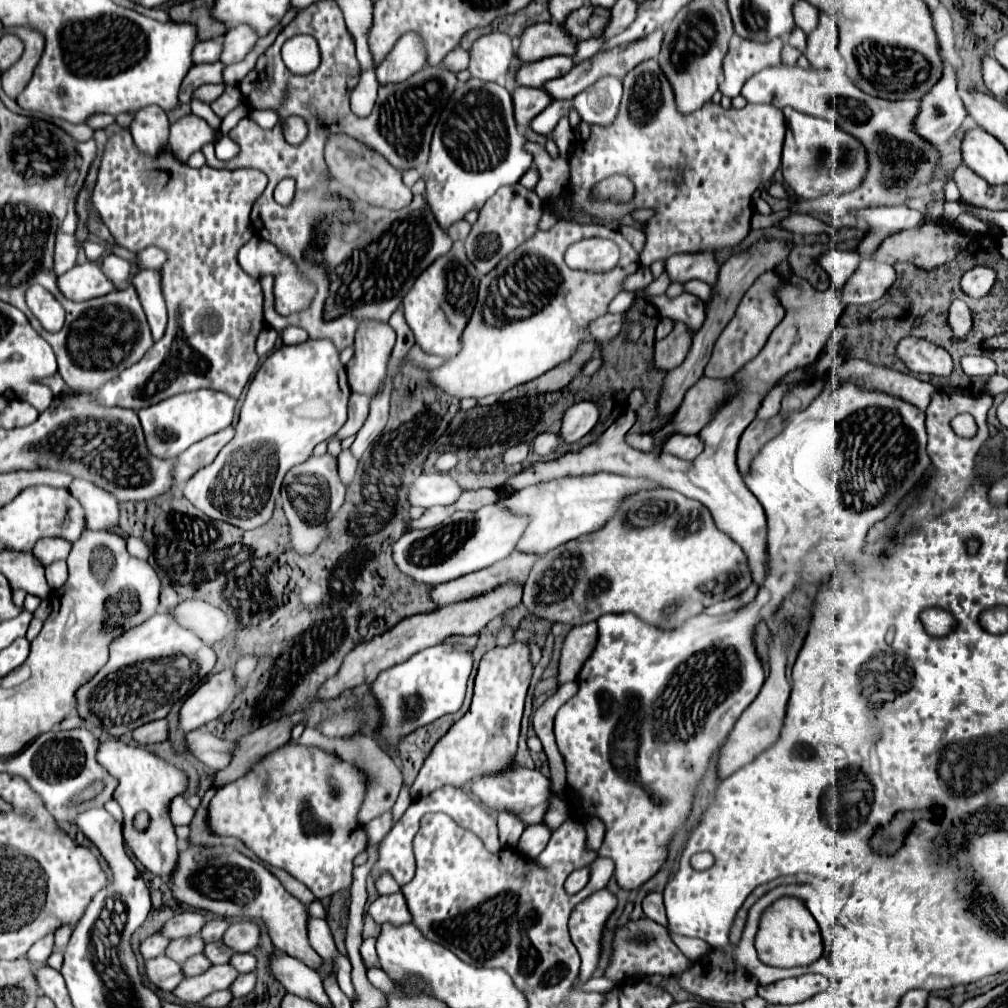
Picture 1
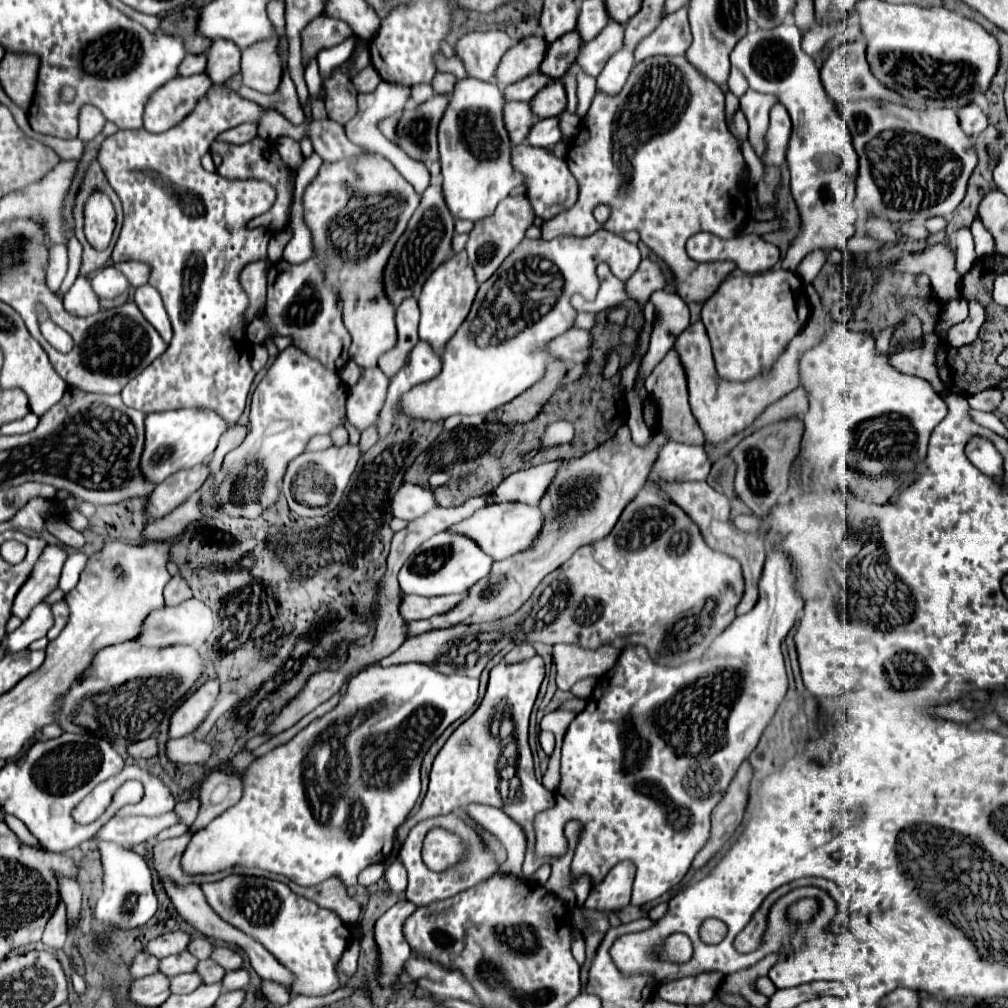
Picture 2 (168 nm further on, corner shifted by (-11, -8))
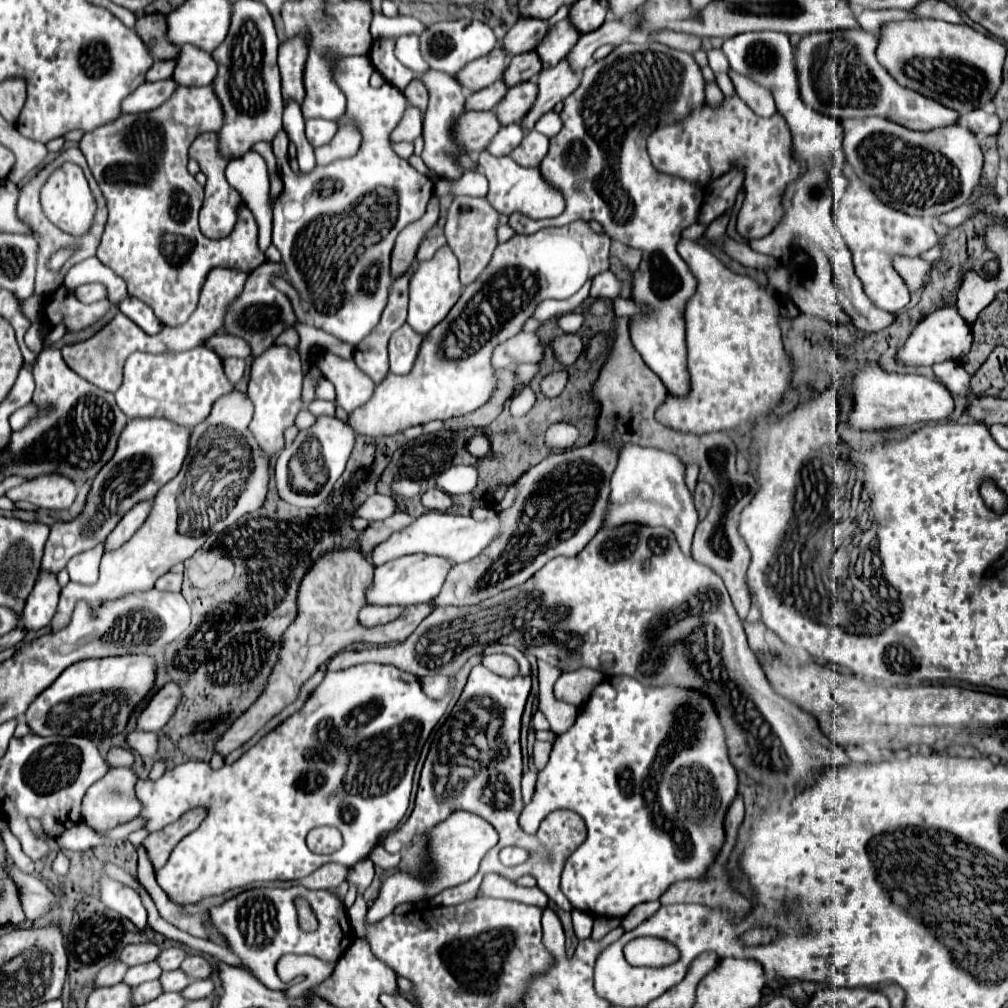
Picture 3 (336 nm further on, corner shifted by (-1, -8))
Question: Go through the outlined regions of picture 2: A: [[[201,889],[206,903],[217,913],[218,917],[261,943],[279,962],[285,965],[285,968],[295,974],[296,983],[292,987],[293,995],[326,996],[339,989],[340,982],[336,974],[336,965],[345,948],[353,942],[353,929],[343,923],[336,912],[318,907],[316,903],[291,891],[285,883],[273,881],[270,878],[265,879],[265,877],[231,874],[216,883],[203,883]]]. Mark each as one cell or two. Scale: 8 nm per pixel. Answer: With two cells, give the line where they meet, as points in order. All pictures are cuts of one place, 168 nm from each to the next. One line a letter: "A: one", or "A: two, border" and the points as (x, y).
A: one

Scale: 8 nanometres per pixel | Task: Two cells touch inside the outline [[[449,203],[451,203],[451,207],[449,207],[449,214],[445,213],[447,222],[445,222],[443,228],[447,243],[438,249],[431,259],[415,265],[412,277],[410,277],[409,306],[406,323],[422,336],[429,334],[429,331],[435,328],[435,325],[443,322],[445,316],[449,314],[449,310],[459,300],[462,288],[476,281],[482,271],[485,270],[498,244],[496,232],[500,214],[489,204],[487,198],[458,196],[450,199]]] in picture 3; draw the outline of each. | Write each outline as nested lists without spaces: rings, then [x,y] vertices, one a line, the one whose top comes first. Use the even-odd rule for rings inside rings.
[[[461,196],[450,199],[449,214],[446,212],[447,222],[443,228],[447,246],[451,248],[460,265],[460,283],[462,288],[476,281],[485,270],[493,251],[497,247],[496,232],[499,212],[487,201],[487,198]]]
[[[447,244],[443,245],[431,259],[413,267],[409,285],[409,306],[406,323],[420,335],[429,334],[435,325],[443,322],[449,310],[457,303],[462,292],[460,265]]]

